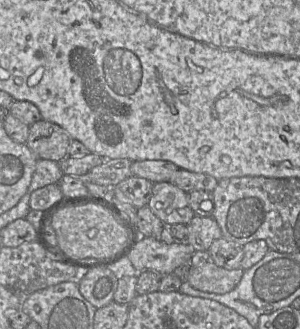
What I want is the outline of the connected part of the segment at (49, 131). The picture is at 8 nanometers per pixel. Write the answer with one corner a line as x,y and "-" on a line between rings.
43,119
29,126
28,148
38,159
60,162
68,156
69,134
59,125

